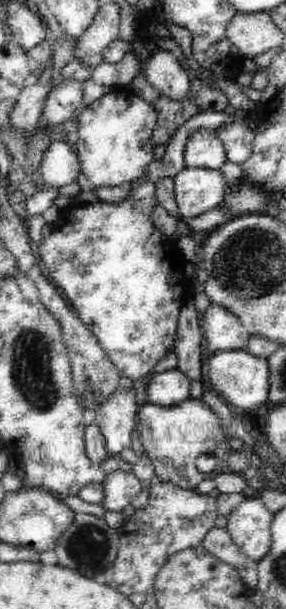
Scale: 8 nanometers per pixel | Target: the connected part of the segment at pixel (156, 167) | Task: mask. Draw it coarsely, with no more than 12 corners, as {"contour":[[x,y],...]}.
{"contour":[[188,119],[124,203],[61,203],[36,242],[51,283],[138,382],[177,338],[188,282],[152,221]]}

